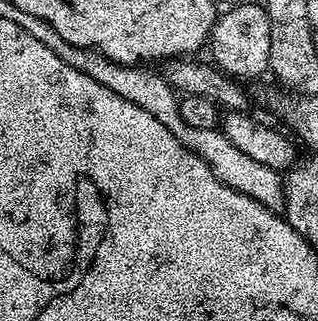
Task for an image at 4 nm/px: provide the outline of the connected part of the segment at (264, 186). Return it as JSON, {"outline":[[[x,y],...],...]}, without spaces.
{"outline":[[[22,16],[20,23],[24,30],[28,30],[28,34],[32,34],[32,38],[44,42],[44,46],[48,46],[48,50],[52,50],[52,54],[56,54],[60,62],[68,62],[68,66],[80,70],[80,74],[88,74],[96,78],[96,82],[100,82],[100,86],[108,86],[112,94],[120,94],[120,98],[128,98],[128,102],[136,102],[136,106],[140,106],[140,110],[148,110],[148,114],[152,114],[156,122],[164,122],[164,126],[168,126],[168,130],[176,134],[180,143],[184,144],[188,150],[195,152],[197,156],[202,157],[206,165],[216,174],[216,178],[232,186],[232,190],[248,194],[248,198],[260,202],[273,212],[281,213],[285,209],[286,185],[283,173],[272,170],[253,158],[248,158],[248,154],[244,154],[239,147],[234,146],[218,128],[200,130],[196,126],[188,126],[184,118],[180,116],[179,93],[175,92],[173,86],[162,77],[161,71],[149,72],[149,67],[146,66],[112,62],[96,50],[72,46],[64,42],[64,38],[60,38],[60,34],[56,34],[56,30],[48,26],[48,22],[35,16]]]}

